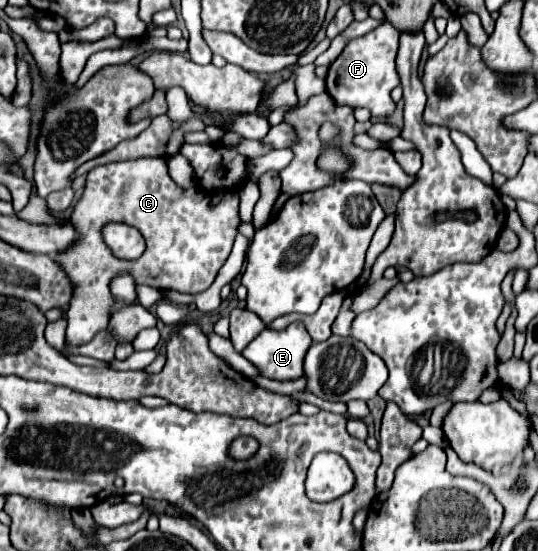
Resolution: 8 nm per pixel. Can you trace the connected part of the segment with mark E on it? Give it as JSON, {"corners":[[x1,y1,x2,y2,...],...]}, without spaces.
{"corners":[[293,322,285,330,269,330,265,328,241,354,257,368,259,376,271,378,271,380,297,380,303,376,303,358,313,344,309,332,305,330,303,322]]}

